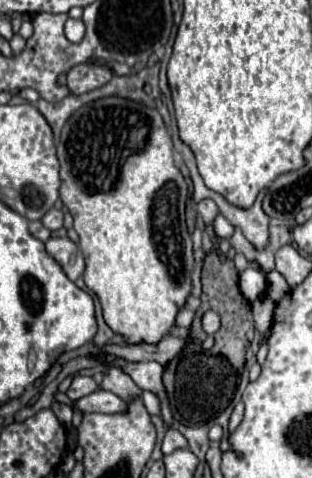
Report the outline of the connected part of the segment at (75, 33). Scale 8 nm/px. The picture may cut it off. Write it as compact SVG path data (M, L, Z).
M67 19L65 23L65 37L73 43L79 43L85 35L85 23L81 19Z

